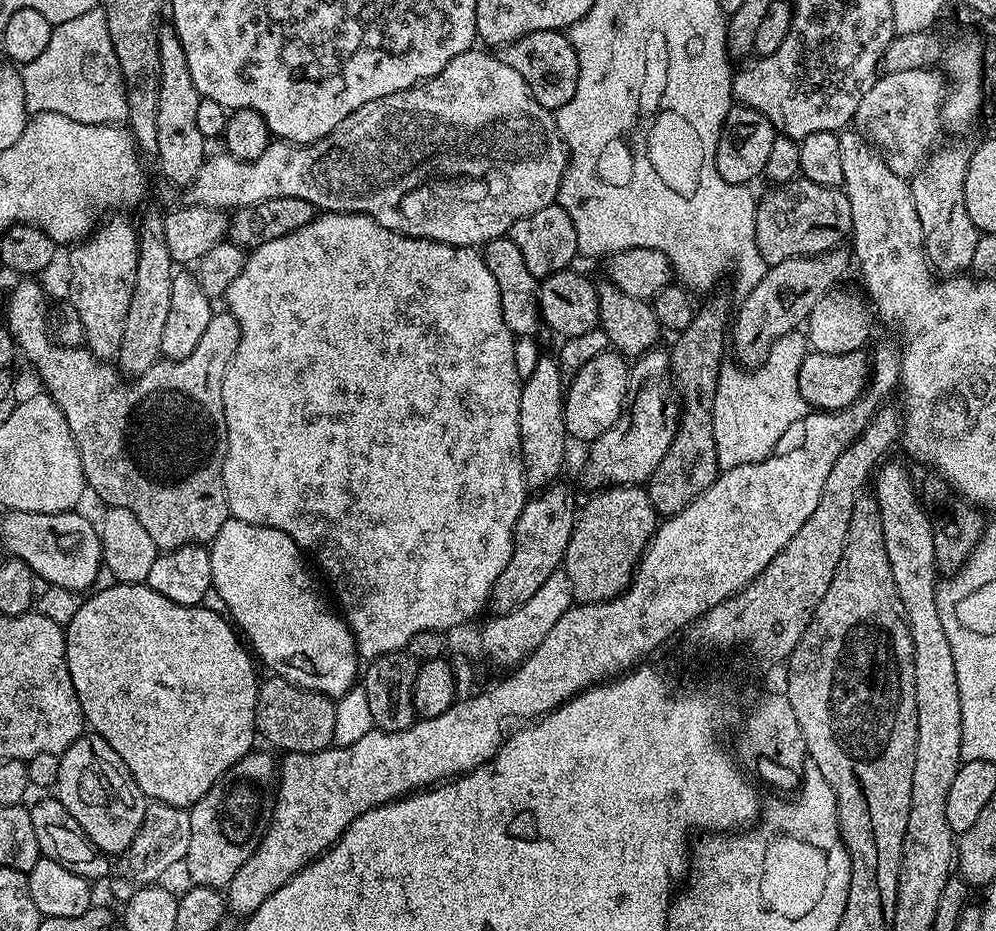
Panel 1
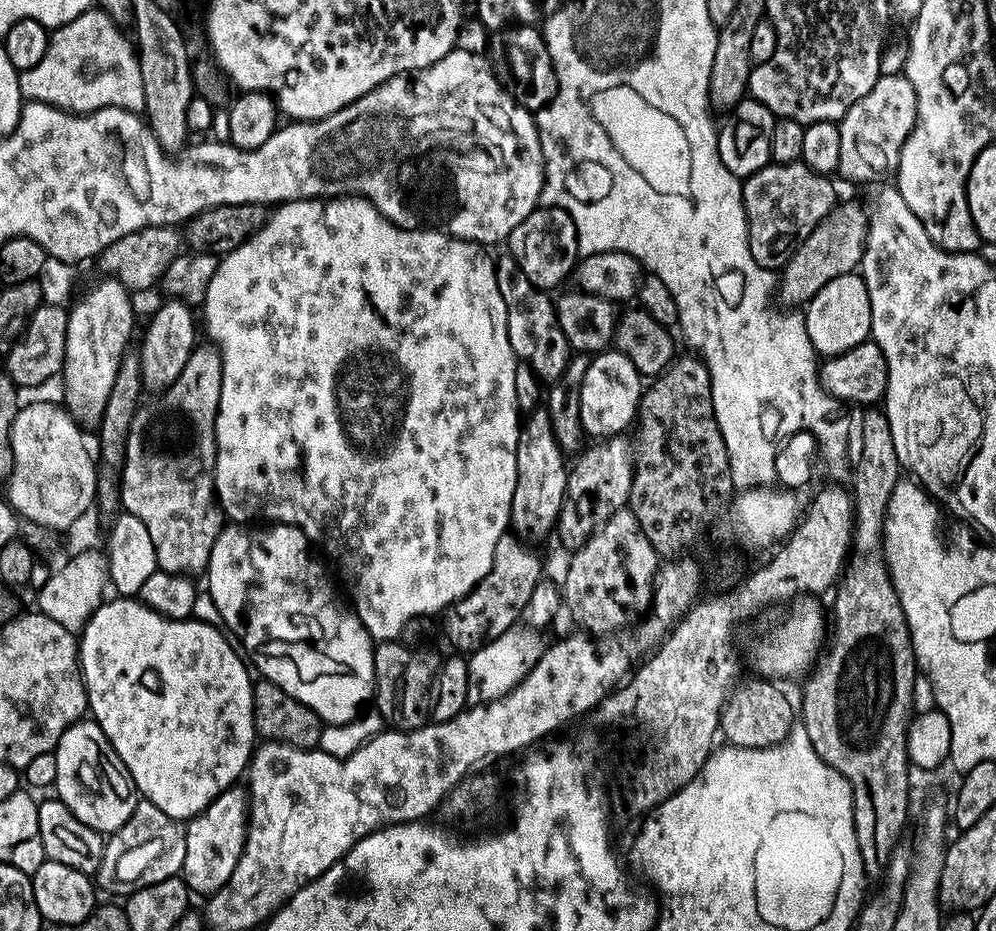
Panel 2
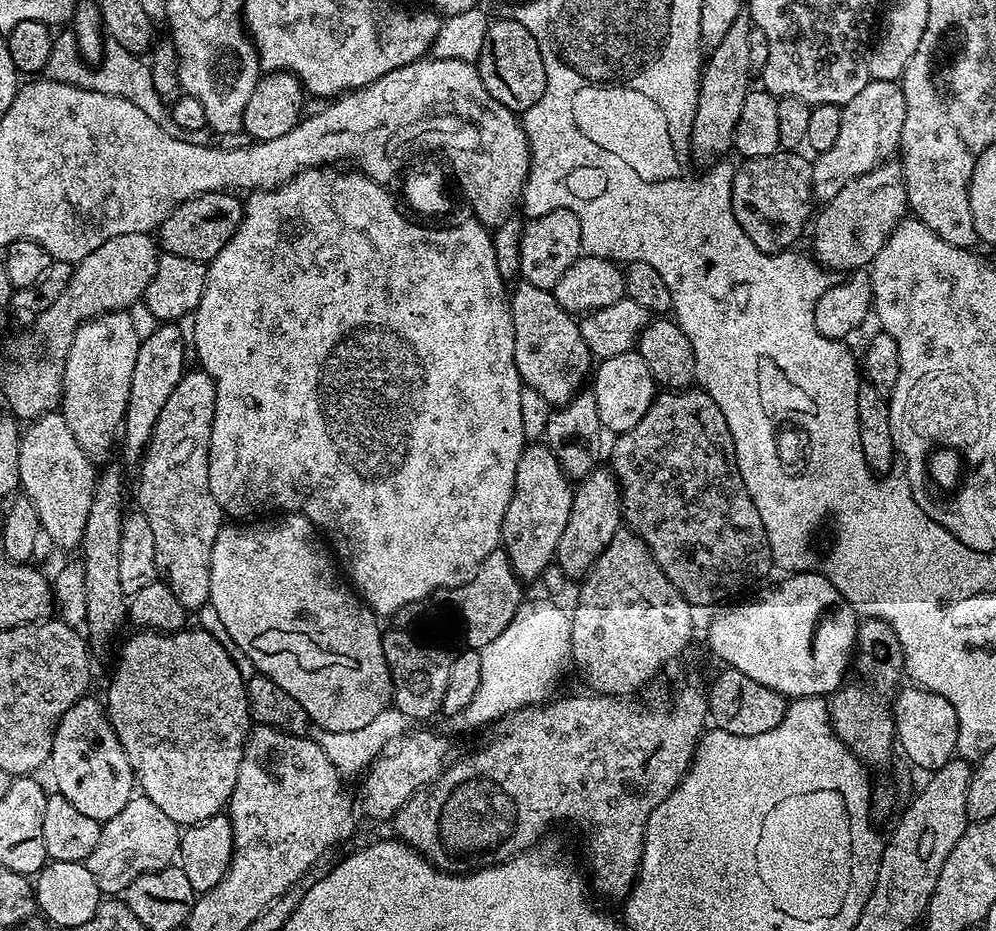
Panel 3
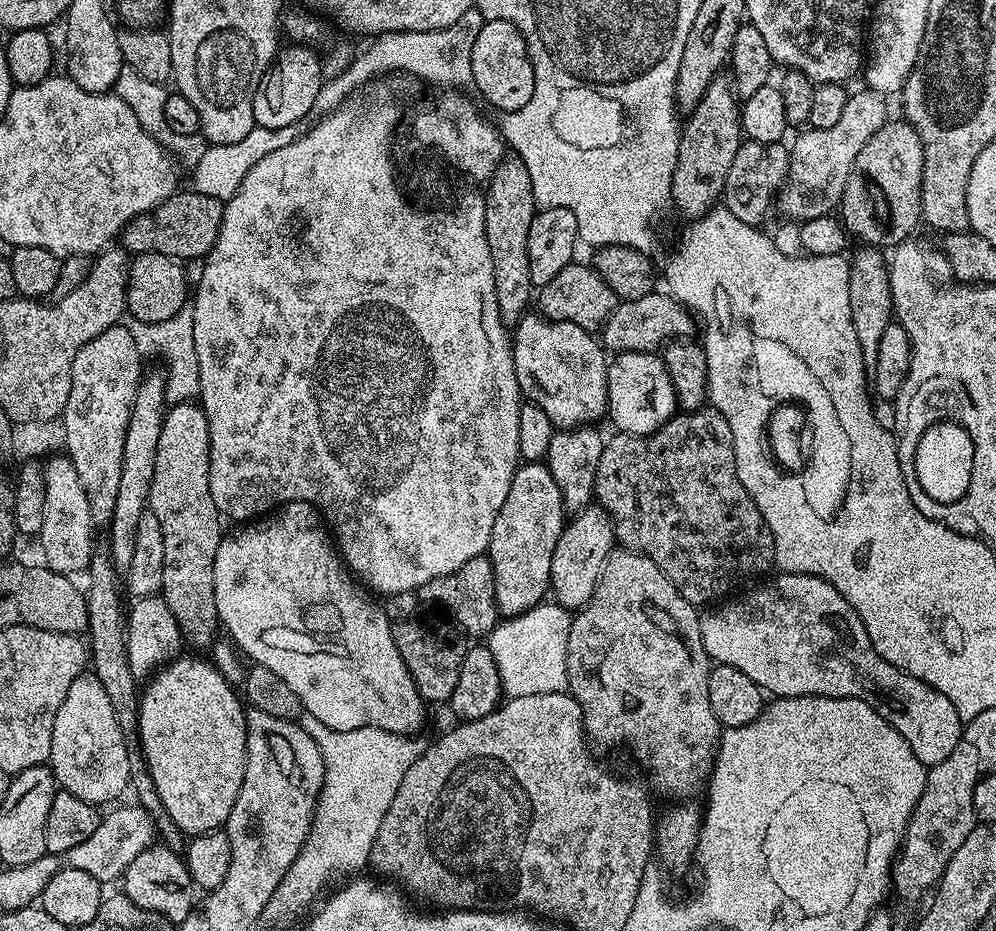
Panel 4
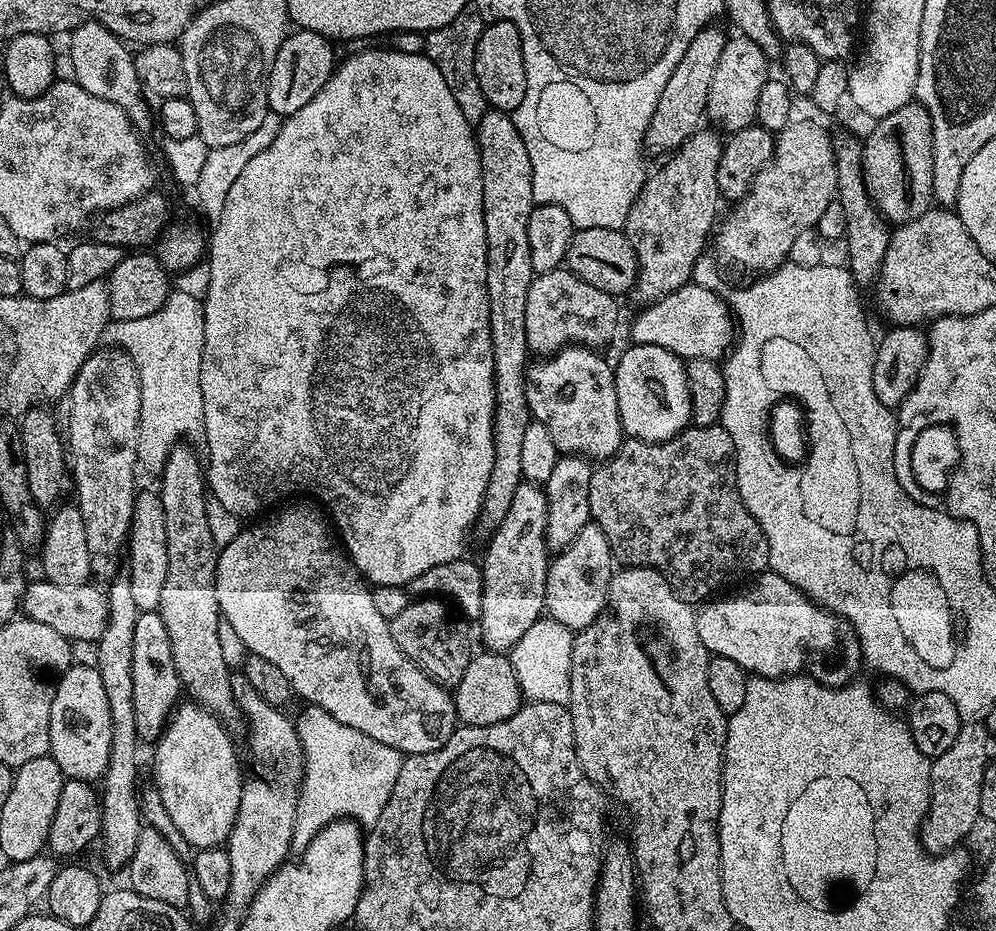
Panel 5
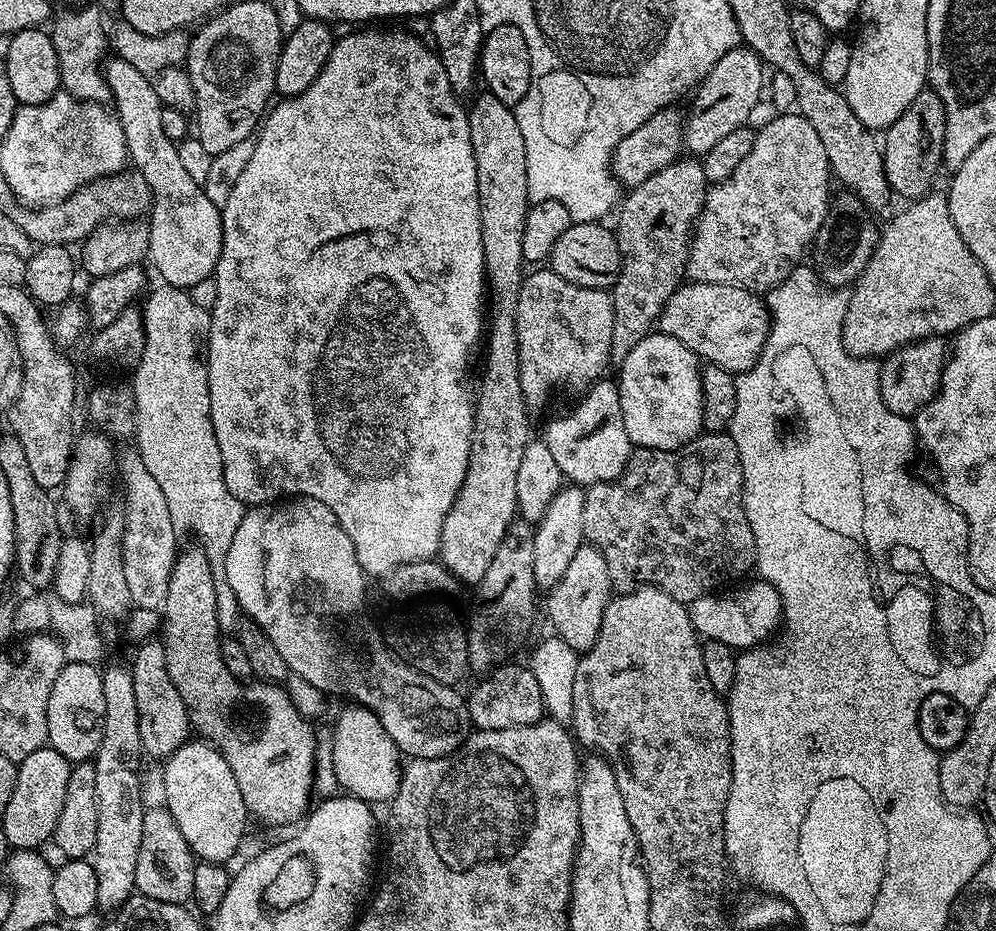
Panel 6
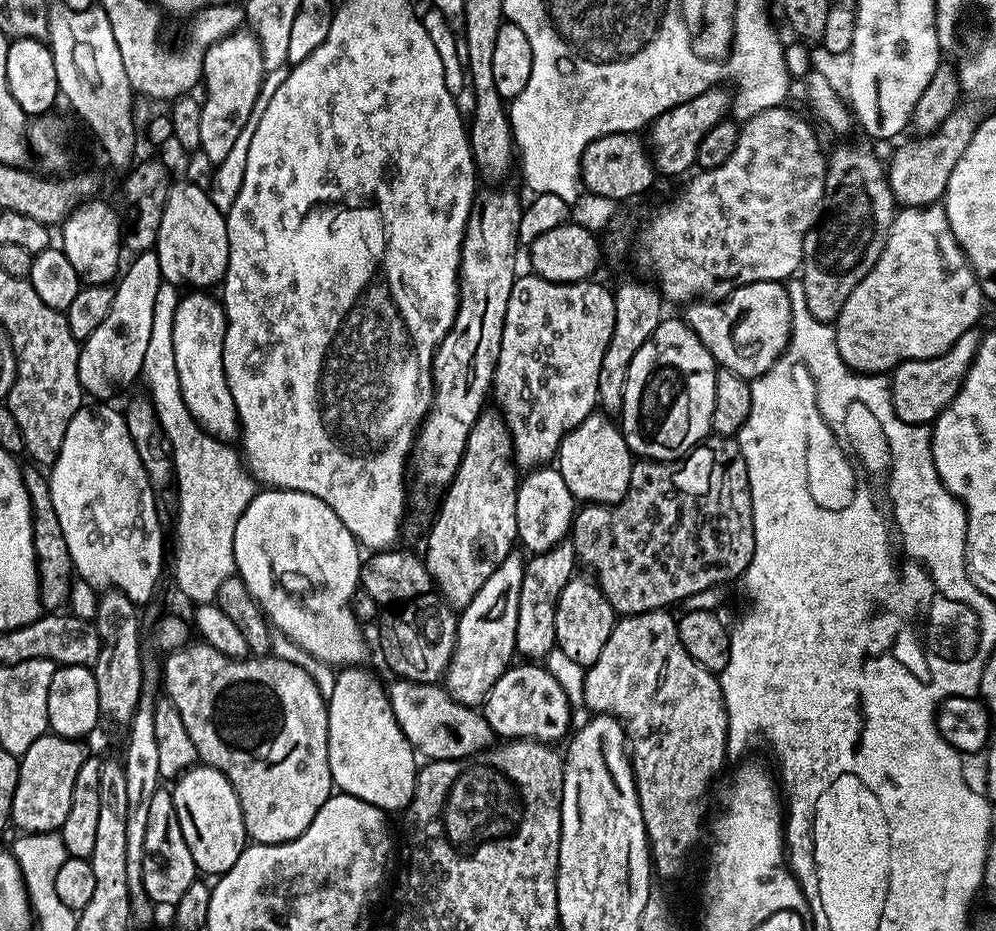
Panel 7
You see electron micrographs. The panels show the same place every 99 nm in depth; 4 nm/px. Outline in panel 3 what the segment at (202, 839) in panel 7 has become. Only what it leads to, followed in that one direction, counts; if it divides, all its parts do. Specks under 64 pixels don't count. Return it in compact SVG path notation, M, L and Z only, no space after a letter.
M151 630L137 631L135 633L137 636L132 636L125 642L124 649L121 650L120 657L116 660L112 681L108 684L108 700L106 699L108 720L112 723L118 742L130 762L133 777L138 781L139 791L146 798L150 798L150 802L154 802L154 806L158 806L158 810L162 810L162 814L166 814L166 818L170 818L175 824L181 826L201 824L204 820L221 815L227 809L228 799L232 796L234 786L238 782L238 766L242 762L244 744L248 741L250 731L245 673L240 673L240 668L232 661L231 654L210 633L188 631L181 630L167 634Z

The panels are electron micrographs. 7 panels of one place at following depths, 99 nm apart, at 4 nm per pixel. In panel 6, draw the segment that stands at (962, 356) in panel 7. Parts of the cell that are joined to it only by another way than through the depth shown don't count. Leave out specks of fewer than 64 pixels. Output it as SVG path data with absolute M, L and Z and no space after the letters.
M931 336L925 340L915 340L913 344L903 344L888 356L880 365L880 393L882 402L894 410L894 414L915 417L922 406L935 398L940 390L940 379L950 355L949 345L943 336Z

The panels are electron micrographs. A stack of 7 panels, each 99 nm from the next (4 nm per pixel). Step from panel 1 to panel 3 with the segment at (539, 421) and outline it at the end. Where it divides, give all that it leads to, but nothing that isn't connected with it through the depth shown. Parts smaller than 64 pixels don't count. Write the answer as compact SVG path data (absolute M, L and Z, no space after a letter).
M543 442L529 443L522 450L514 486L510 506L506 506L506 514L502 518L500 543L517 576L521 581L528 582L538 579L547 570L548 564L550 568L553 563L558 538L562 538L566 518L570 518L574 488L562 466L558 466L558 458L554 458Z

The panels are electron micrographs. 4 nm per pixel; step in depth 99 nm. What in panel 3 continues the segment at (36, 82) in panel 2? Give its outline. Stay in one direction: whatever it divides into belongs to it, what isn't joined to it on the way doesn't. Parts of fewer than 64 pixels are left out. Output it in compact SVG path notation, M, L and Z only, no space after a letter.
M70 30L55 37L52 41L50 58L46 62L43 75L49 80L57 80L63 84L77 84L79 88L89 88L98 94L110 94L118 98L126 98L126 102L134 102L138 110L143 110L154 122L167 125L170 120L170 108L165 97L160 96L154 88L149 65L137 53L126 50L126 46L118 46L118 42L110 39L104 41L104 58L98 66L89 66L80 59L78 42Z

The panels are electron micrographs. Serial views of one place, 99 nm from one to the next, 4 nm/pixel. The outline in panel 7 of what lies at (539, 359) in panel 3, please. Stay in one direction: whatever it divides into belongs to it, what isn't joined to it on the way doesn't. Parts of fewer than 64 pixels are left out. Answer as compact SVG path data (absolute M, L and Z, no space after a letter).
M604 414L587 416L562 438L555 463L560 469L570 494L584 504L616 504L630 486L634 453L628 449L624 433Z

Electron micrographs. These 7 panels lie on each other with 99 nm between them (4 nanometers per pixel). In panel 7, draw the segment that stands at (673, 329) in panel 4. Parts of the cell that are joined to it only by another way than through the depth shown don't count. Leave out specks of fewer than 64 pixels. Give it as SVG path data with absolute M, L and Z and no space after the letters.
M781 281L751 282L735 288L724 299L697 299L682 313L685 324L698 334L702 346L710 350L720 368L730 370L751 382L766 374L786 350L792 333L792 307L787 287Z

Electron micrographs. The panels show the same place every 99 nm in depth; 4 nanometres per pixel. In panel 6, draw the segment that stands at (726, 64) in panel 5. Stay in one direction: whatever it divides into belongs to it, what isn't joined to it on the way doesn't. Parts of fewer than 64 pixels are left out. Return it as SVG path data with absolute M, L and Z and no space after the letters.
M732 48L705 74L691 97L692 109L687 109L684 121L684 148L693 157L703 157L710 146L715 146L726 134L745 127L752 111L760 104L766 92L766 65L752 48Z

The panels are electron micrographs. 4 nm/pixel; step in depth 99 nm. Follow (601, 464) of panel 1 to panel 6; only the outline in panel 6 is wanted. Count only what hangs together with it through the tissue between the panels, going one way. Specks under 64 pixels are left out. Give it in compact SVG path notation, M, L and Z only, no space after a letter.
M584 543L578 554L574 554L566 574L562 574L562 582L558 582L547 593L548 616L552 619L553 628L551 631L578 654L588 652L598 638L598 630L602 630L602 614L606 614L606 606L613 595L606 558L602 558L593 544Z

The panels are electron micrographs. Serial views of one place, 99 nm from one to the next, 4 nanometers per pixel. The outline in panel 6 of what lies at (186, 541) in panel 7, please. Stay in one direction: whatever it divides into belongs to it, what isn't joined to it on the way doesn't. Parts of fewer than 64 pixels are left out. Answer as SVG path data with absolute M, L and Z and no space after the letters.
M163 282L157 285L143 297L144 349L130 379L136 407L134 448L142 458L142 466L150 470L162 494L166 494L174 530L196 535L195 543L206 554L215 575L218 626L221 633L232 634L239 629L242 613L224 577L224 563L246 506L226 490L222 450L218 450L218 438L214 438L208 369L202 359L202 337L212 318L191 291Z

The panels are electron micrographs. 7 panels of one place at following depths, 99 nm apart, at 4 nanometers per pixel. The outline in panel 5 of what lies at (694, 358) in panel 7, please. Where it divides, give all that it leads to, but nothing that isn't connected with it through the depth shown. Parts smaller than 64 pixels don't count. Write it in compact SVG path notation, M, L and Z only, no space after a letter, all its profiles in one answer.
M632 344L620 356L620 361L615 361L614 371L616 374L616 393L618 394L618 414L624 427L625 437L634 440L645 440L651 444L657 444L663 440L669 440L689 427L692 415L690 414L690 390L688 389L688 379L686 378L686 364L680 357L674 355L670 350L662 350L662 346L642 346L641 344Z

